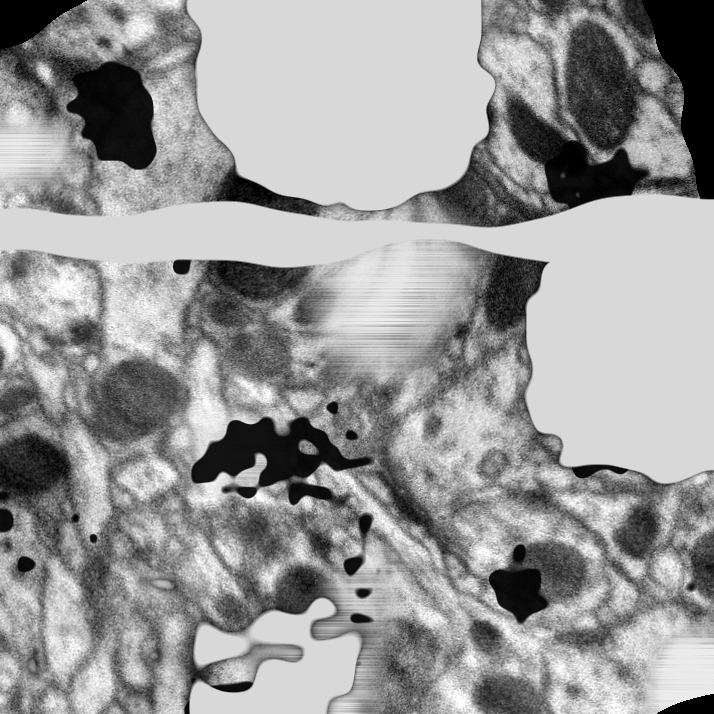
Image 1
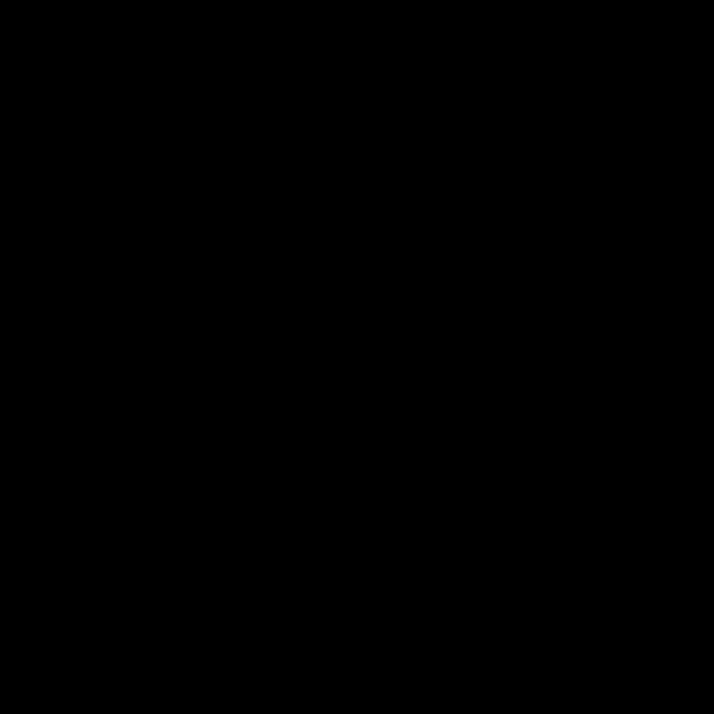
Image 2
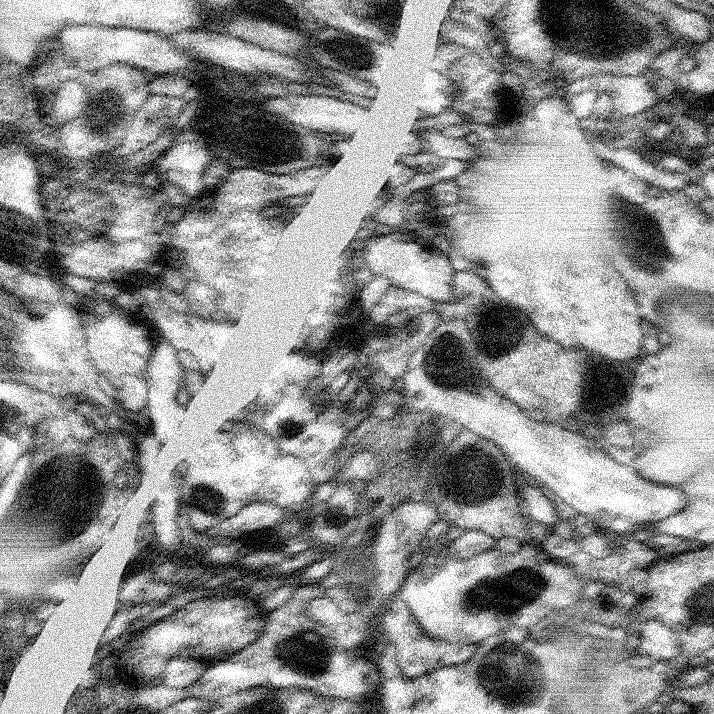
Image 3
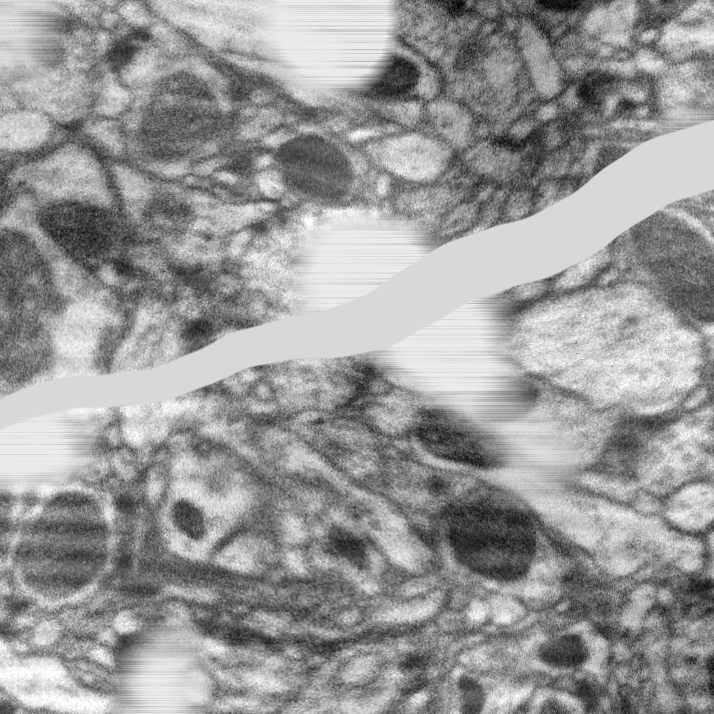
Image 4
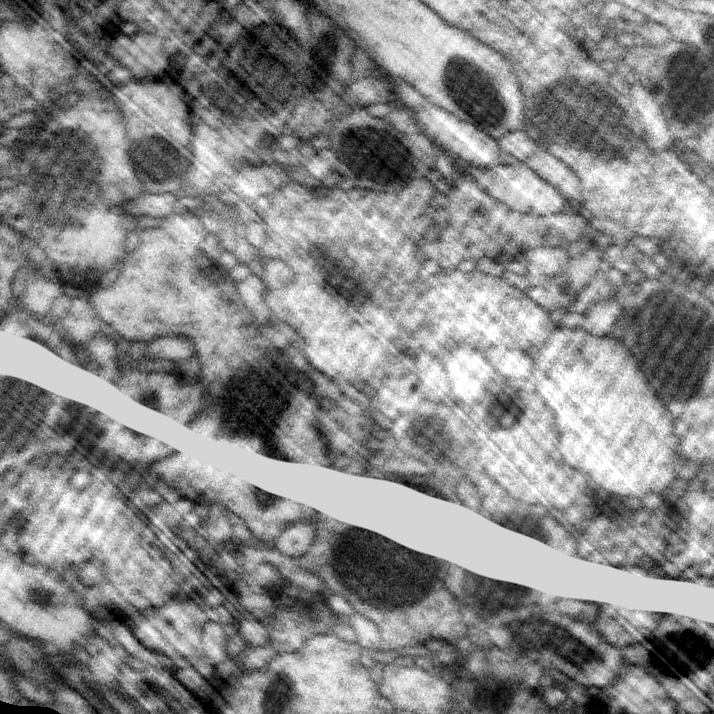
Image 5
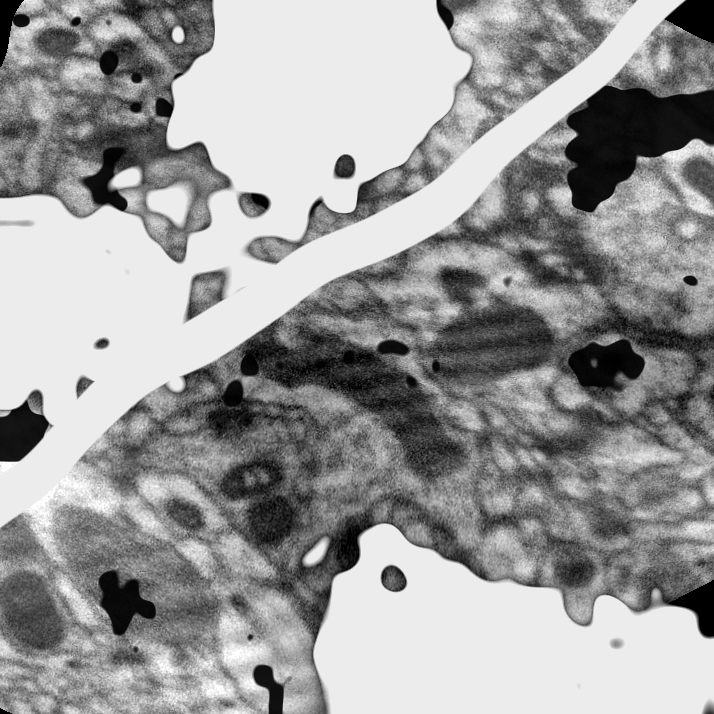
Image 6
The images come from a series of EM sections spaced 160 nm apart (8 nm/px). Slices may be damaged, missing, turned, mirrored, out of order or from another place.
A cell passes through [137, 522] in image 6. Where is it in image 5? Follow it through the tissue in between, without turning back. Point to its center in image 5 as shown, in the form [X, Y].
[551, 169]

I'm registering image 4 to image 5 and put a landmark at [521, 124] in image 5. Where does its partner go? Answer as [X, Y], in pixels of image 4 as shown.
[419, 89]

